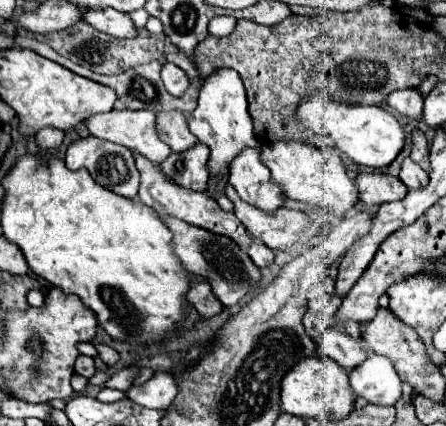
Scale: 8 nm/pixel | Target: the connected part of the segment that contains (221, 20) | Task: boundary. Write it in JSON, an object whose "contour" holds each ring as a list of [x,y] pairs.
{"contour":[[[214,16],[210,20],[210,34],[214,36],[228,36],[236,28],[236,18],[234,16]]]}

